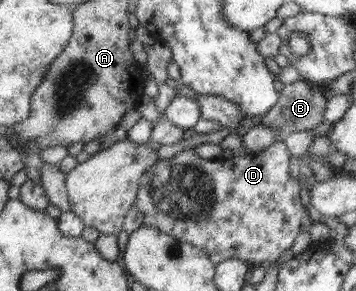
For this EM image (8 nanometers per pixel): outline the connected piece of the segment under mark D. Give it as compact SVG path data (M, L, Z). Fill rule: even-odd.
M279 140L258 152L228 159L221 156L207 160L191 147L171 159L159 158L141 175L135 204L143 216L143 225L201 249L213 265L231 258L250 267L260 266L263 262L275 263L284 251L291 249L301 232L310 234L314 223L301 205L299 184L302 179L289 175L290 157L287 145Z

